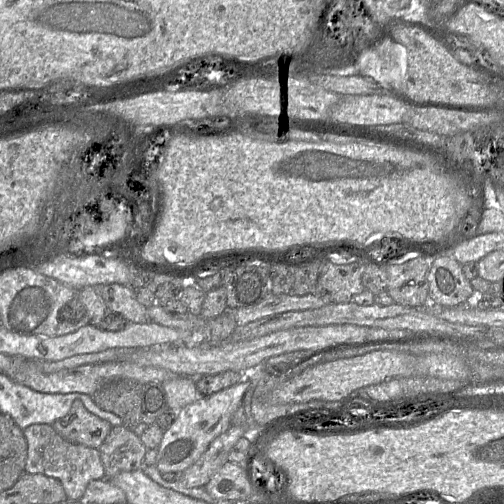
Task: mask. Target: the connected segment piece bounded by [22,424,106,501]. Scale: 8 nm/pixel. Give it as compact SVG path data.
M32 424L22 430L27 441L25 472L58 479L63 485L67 499L80 500L90 481L105 478L98 449L65 440L49 424Z

